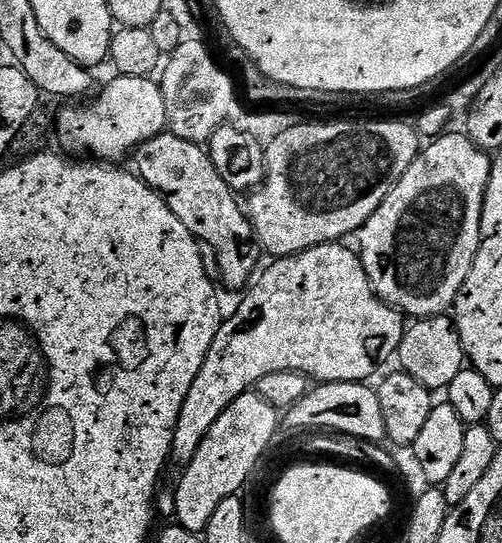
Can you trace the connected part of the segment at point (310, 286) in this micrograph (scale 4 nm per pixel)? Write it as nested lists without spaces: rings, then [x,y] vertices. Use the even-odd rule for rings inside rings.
[[[345,243],[316,245],[295,257],[276,258],[272,264],[265,274],[262,272],[248,286],[246,297],[238,303],[237,310],[222,320],[215,343],[211,343],[211,351],[207,351],[207,359],[203,359],[203,367],[199,367],[199,375],[195,375],[195,383],[191,383],[187,399],[183,399],[183,411],[179,411],[179,419],[173,428],[171,454],[178,466],[188,465],[195,451],[199,451],[199,443],[203,443],[207,431],[211,431],[215,419],[219,419],[239,395],[257,386],[259,379],[275,371],[295,371],[317,383],[365,383],[373,379],[369,377],[375,376],[377,368],[388,357],[392,358],[401,346],[407,328],[406,318],[401,310],[394,309],[377,296],[360,256],[354,250],[352,253]]]

